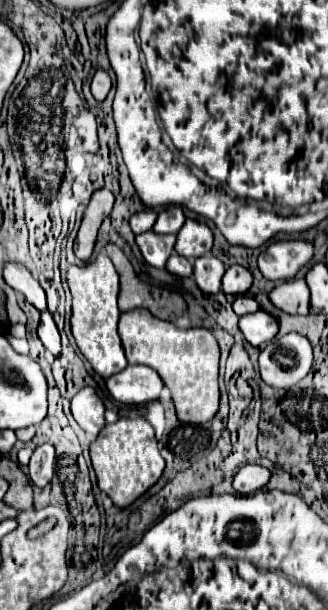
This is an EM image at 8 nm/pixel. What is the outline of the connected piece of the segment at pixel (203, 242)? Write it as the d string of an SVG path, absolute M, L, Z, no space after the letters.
M187 219L181 231L177 233L175 251L183 257L203 257L211 251L213 245L213 233L205 223L199 223L195 219Z

